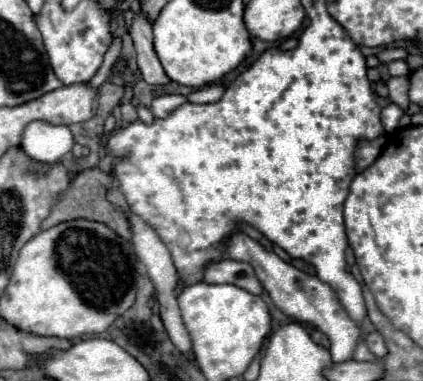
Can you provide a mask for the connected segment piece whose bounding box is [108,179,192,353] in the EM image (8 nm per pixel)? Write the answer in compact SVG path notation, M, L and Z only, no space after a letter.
M114 179L114 185L112 185L110 191L108 191L108 201L110 201L112 205L116 205L122 213L126 213L126 217L128 217L128 221L130 221L130 227L132 227L132 247L134 247L138 259L140 259L142 265L146 267L146 273L148 273L148 277L152 279L152 283L154 283L154 287L156 287L156 297L158 297L158 303L160 303L160 317L162 317L162 321L164 321L164 327L166 327L166 331L168 331L170 341L174 343L174 347L176 347L180 353L190 353L190 351L192 351L190 335L188 335L188 331L186 331L186 327L184 327L184 323L182 323L180 309L178 309L178 301L176 301L176 281L178 281L178 273L176 273L176 267L174 267L174 263L172 263L172 255L168 253L168 247L160 241L160 237L156 235L156 231L154 231L152 227L148 227L138 215L134 215L134 213L128 209L128 205L126 205L126 201L124 201L124 195L122 195L120 189L118 189L118 181L116 181L116 179Z

